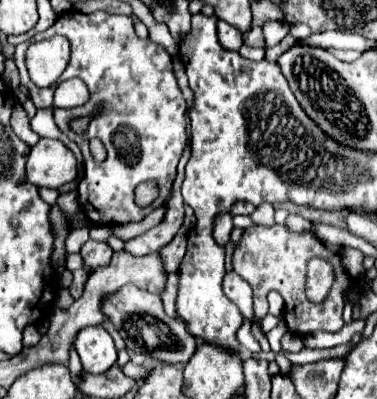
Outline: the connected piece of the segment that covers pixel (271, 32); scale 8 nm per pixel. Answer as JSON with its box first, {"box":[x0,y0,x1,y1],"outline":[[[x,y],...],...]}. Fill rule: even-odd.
{"box":[262,20,290,48],"outline":[[[272,20],[272,22],[264,24],[262,32],[264,32],[266,48],[272,48],[272,46],[276,46],[290,32],[290,24],[286,24],[286,22],[274,22]]]}

